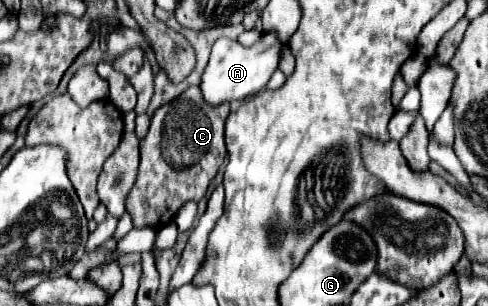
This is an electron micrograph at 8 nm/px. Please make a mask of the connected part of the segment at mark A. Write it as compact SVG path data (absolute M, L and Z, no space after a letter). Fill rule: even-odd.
M275 32L261 34L261 38L249 48L241 46L237 40L219 38L213 44L209 64L201 78L203 98L209 104L221 104L221 102L231 102L231 100L245 100L247 96L261 92L265 84L269 82L271 74L277 70L281 52L283 52L283 42L277 38Z

